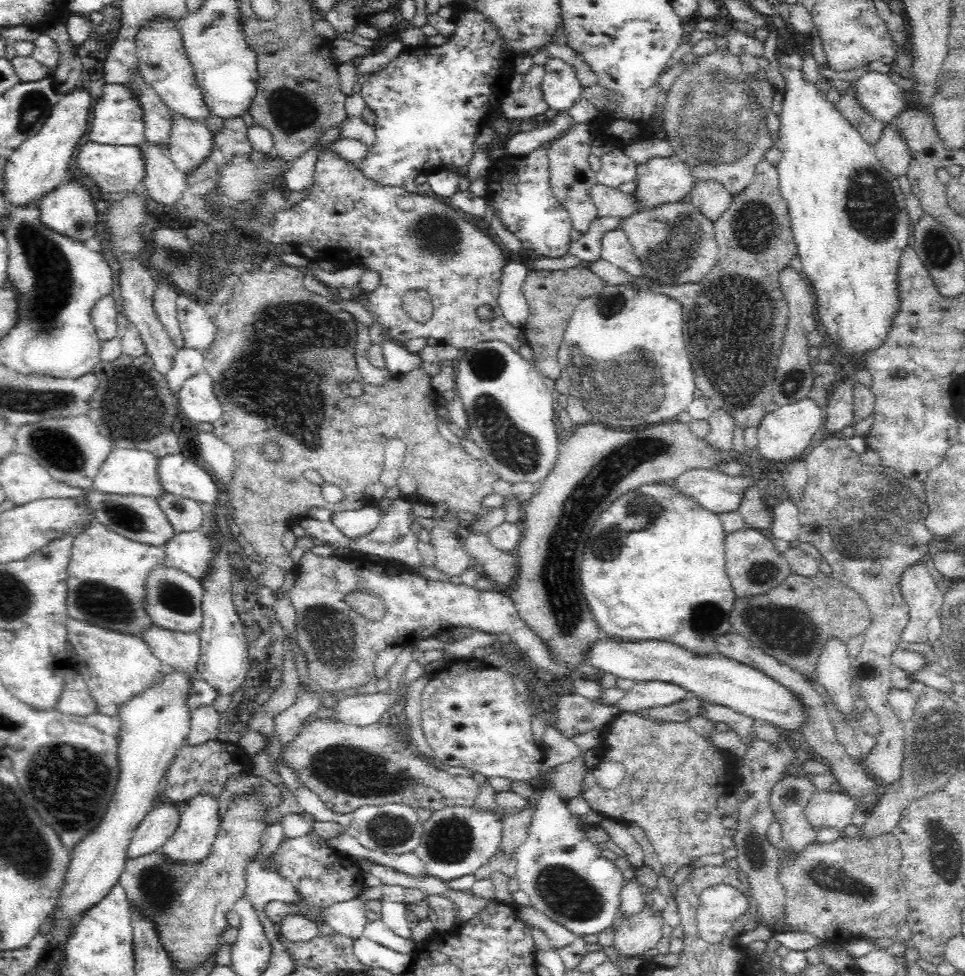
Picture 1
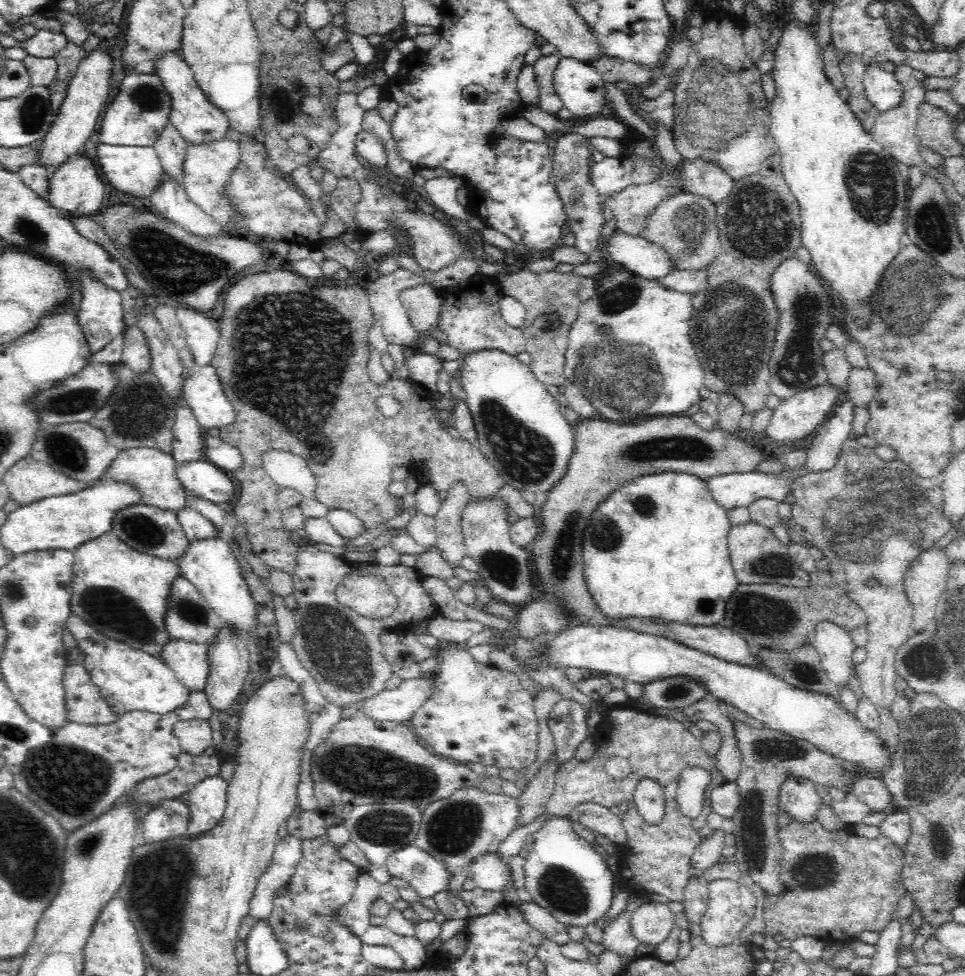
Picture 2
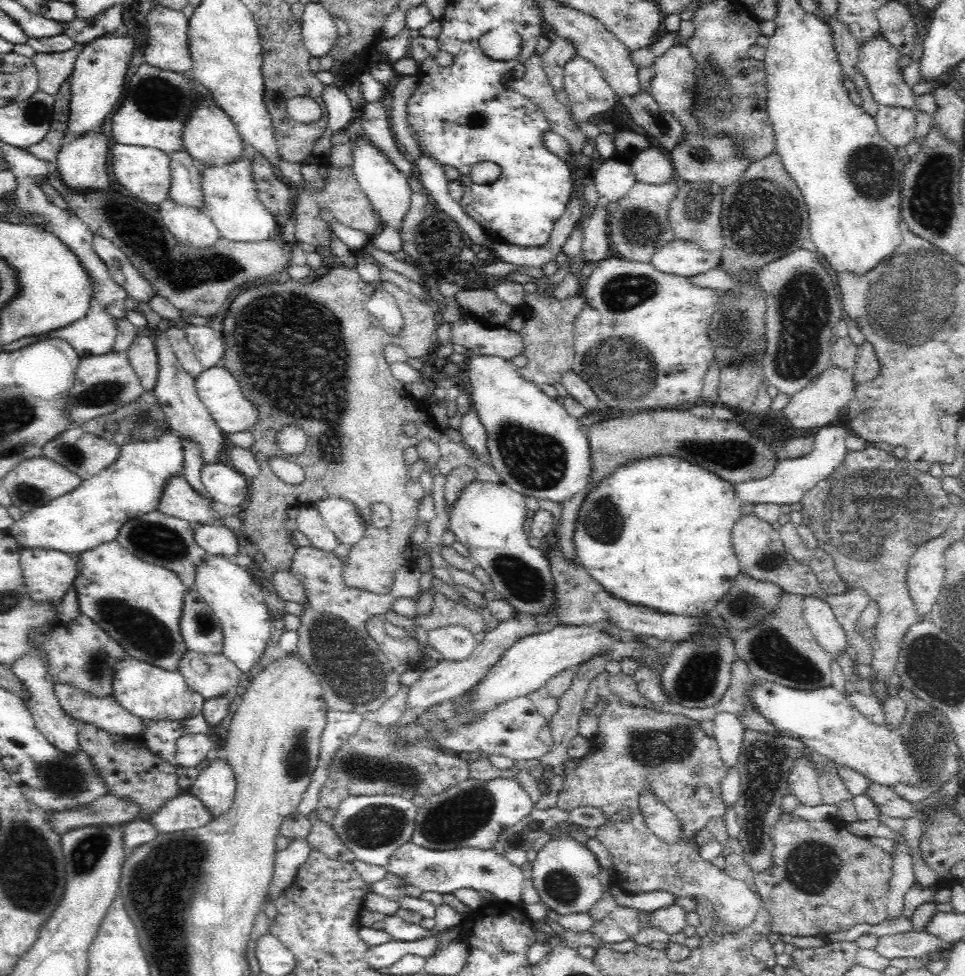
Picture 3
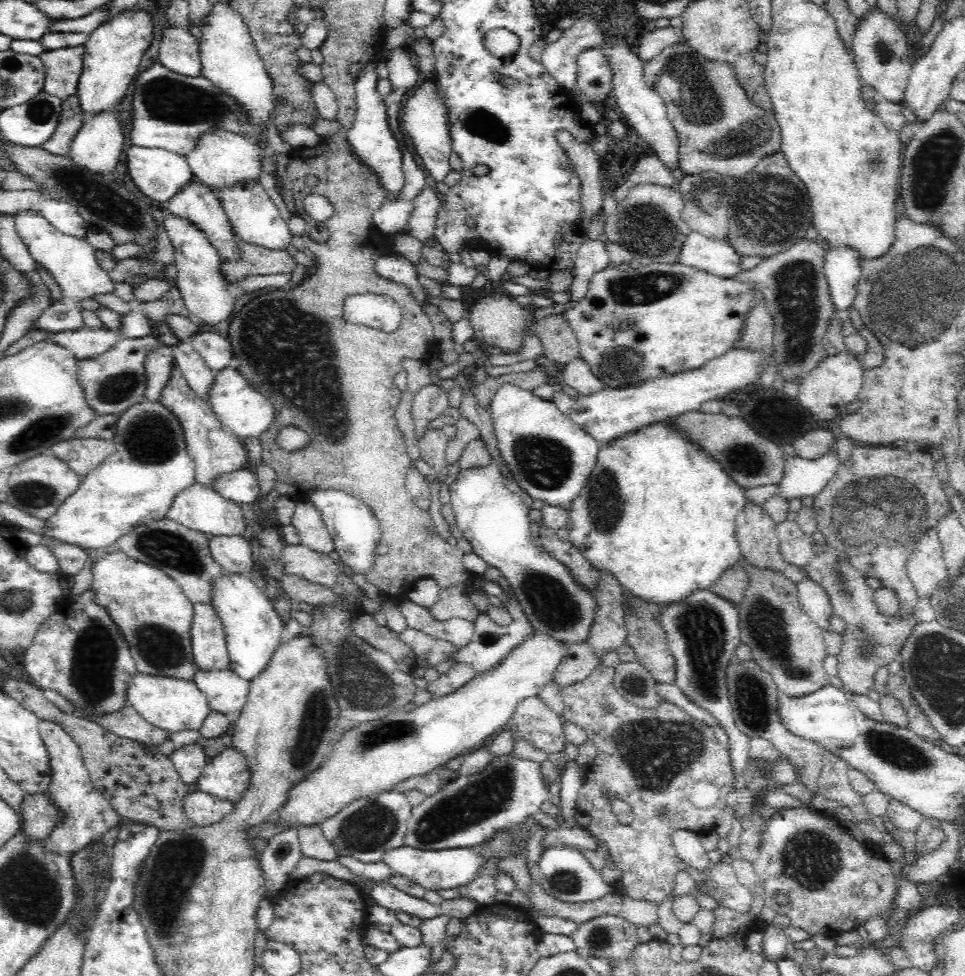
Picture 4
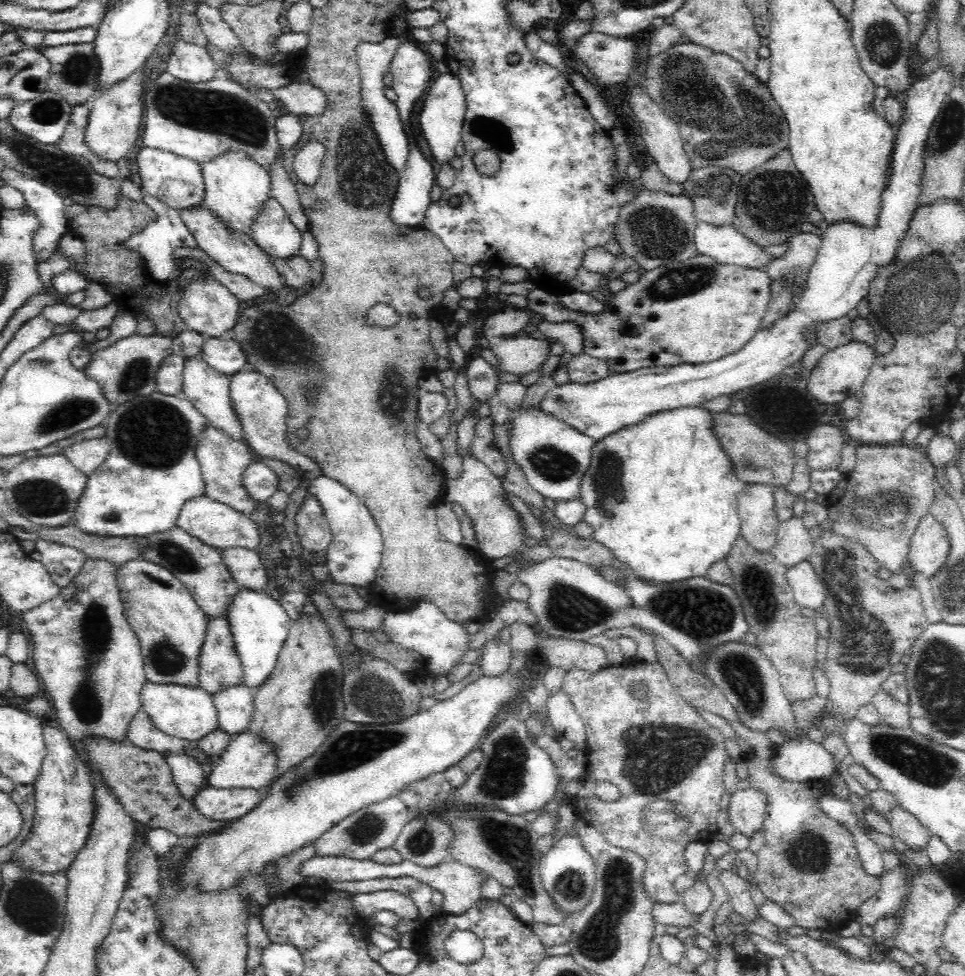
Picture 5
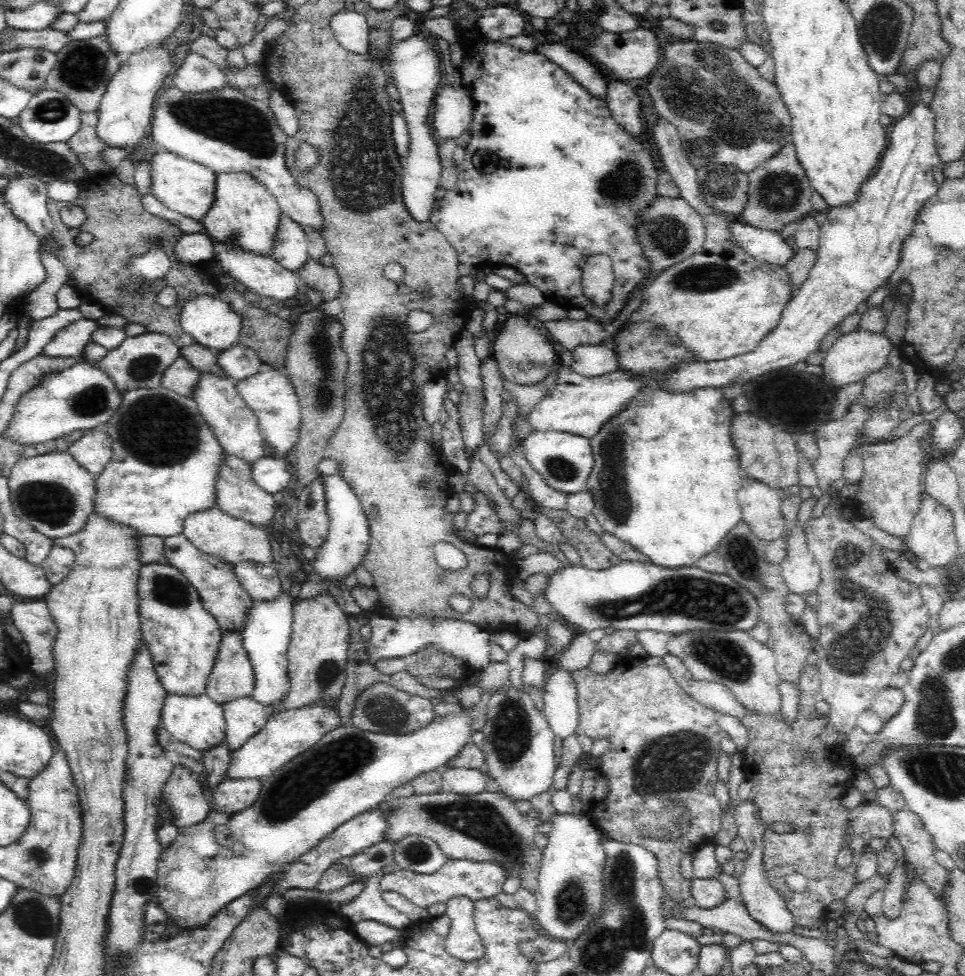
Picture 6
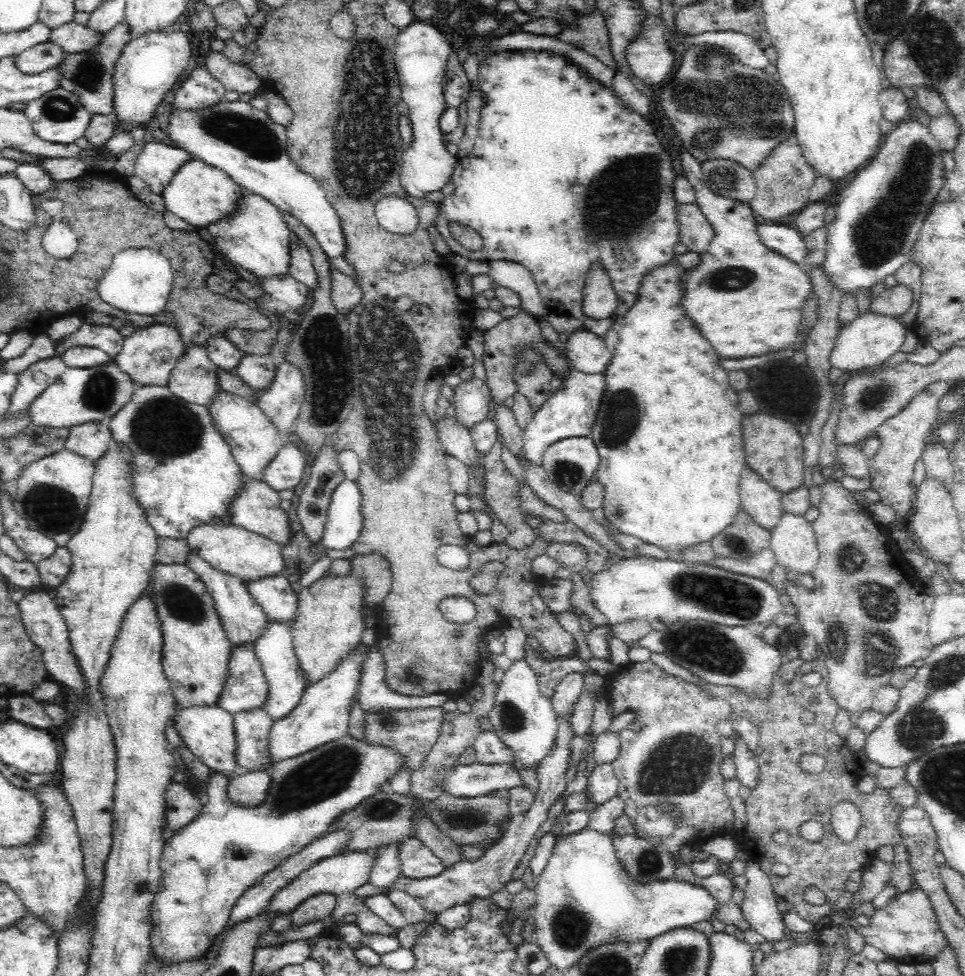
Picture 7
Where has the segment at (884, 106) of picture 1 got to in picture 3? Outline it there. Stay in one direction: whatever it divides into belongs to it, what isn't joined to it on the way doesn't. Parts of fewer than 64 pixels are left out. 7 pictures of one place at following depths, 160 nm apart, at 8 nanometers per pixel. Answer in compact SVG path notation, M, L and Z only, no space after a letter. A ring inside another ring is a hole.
M882 33L878 40L872 40L868 44L859 47L859 62L857 67L864 75L873 99L879 106L896 106L896 108L909 108L913 110L922 110L932 114L935 111L935 101L932 93L915 96L910 86L904 81L902 69L897 66L900 53L888 44Z

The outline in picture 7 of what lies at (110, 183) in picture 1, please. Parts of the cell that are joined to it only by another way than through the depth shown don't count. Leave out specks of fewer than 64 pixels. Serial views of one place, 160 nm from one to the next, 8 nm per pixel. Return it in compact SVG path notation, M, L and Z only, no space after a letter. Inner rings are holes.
M198 159L185 160L162 189L167 210L195 227L204 228L227 215L237 201L240 188L224 172Z

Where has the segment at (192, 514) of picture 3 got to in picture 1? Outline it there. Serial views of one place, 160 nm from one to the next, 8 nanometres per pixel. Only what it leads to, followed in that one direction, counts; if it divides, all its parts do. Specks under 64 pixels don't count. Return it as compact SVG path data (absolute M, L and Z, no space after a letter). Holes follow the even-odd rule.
M111 447L91 488L108 494L148 495L156 499L163 493L156 476L157 460L145 450Z

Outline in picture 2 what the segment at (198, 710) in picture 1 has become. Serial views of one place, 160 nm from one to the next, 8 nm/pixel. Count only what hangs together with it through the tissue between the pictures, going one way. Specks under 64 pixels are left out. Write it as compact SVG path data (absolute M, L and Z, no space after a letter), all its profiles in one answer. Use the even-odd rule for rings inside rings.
M210 719L180 720L174 724L172 733L179 741L181 750L189 754L203 754L212 742Z

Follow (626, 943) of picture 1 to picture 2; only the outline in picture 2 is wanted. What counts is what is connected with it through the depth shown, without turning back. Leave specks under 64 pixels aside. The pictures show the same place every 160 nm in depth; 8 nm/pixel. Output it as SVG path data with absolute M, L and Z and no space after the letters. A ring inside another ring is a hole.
M644 902L631 912L629 933L642 946L656 946L668 938L675 924L674 913L668 904L660 902Z

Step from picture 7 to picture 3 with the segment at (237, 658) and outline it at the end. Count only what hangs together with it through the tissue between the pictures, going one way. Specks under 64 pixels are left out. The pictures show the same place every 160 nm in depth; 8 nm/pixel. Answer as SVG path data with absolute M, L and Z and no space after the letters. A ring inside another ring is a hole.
M195 586L184 591L179 631L188 651L218 654L223 650L224 635L219 618Z

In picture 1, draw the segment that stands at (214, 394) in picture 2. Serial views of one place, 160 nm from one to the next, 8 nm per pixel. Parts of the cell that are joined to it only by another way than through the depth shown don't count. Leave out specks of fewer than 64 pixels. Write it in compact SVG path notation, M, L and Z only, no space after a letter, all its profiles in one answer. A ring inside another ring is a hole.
M204 370L186 380L175 397L186 416L198 423L215 423L223 411L214 395L212 380Z

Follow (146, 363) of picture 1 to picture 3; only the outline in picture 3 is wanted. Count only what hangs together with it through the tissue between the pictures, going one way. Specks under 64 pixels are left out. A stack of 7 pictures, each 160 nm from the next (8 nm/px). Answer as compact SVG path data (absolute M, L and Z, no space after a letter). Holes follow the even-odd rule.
M143 390L142 394L133 401L122 403L112 412L84 422L82 429L100 435L119 447L132 442L132 440L158 440L164 436L164 432L173 431L166 420L162 403L158 401L154 390Z

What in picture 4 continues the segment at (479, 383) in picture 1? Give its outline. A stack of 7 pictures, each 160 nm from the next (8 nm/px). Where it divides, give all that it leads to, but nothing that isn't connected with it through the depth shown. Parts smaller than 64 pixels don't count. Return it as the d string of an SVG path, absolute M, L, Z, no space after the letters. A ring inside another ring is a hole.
M504 382L487 406L501 464L534 501L569 508L580 494L598 458L601 444L560 412L556 403L518 384Z

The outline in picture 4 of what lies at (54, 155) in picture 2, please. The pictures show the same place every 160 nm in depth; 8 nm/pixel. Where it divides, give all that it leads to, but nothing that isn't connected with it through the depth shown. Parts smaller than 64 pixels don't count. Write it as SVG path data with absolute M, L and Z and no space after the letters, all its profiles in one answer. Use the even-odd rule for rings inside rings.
M144 9L130 10L98 25L83 44L84 60L77 80L76 94L84 116L96 116L113 110L129 93L134 76L138 74L144 52L151 41L151 20Z

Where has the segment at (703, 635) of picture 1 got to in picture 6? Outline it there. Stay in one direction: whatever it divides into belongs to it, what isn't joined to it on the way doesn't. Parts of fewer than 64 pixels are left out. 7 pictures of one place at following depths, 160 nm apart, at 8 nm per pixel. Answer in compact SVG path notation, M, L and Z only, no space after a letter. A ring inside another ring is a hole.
M651 387L645 389L630 406L616 414L612 420L606 422L600 432L590 439L591 451L594 457L594 466L589 477L586 479L585 486L592 495L594 508L592 513L596 516L598 524L604 528L604 532L618 538L618 540L629 544L636 552L640 552L647 558L647 562L661 568L683 568L684 566L695 566L702 557L708 556L710 552L718 549L718 546L725 540L741 520L740 503L737 501L737 492L741 487L741 481L744 479L743 472L739 465L739 458L732 443L732 436L728 438L728 426L731 423L734 412L728 406L728 403L722 399L722 391L716 389L707 389L695 391L688 395L672 397L664 393L662 389Z

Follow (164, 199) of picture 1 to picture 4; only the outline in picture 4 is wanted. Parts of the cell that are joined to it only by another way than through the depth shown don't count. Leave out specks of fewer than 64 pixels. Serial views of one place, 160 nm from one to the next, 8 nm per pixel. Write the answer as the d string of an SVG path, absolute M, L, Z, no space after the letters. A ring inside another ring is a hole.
M172 211L164 213L162 226L176 250L175 263L178 270L178 284L193 319L201 327L209 329L209 327L230 318L235 306L235 293L229 290L228 285L224 283L224 278L220 275L221 256L213 246L210 237L196 226L192 219L180 217Z

